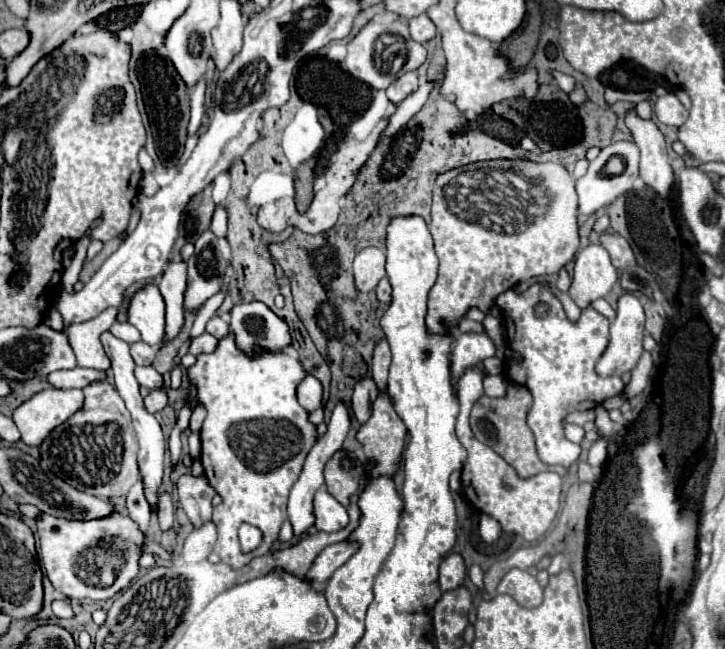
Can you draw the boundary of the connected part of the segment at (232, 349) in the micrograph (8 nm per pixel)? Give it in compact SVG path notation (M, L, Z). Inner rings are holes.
M229 332L223 336L211 354L199 354L197 362L187 368L189 384L197 388L195 400L207 408L207 418L203 422L203 436L201 436L201 462L205 468L205 478L223 498L219 506L213 508L213 522L219 532L219 540L215 544L215 552L221 556L223 562L231 564L233 568L245 566L251 558L267 554L271 544L279 536L281 522L287 518L287 496L291 486L295 484L297 476L301 474L303 460L311 446L317 440L315 426L309 424L307 412L295 398L297 384L305 378L305 370L299 360L287 356L285 352L269 352L269 350L255 350L255 356L247 356L243 350L237 348L235 336ZM247 522L259 526L263 540L253 552L241 552L237 530Z

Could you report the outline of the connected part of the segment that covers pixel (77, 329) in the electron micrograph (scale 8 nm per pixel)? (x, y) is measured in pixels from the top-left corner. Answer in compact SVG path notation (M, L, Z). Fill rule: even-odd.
M107 308L97 318L81 324L71 324L71 328L67 328L69 342L77 356L79 366L109 370L111 364L99 342L99 334L111 328L111 324L115 322L115 316L117 316L117 308Z

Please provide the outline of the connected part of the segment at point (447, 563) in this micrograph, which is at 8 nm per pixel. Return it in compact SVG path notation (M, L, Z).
M451 552L449 556L443 558L443 562L439 566L437 584L439 584L441 592L445 592L445 590L453 590L453 588L461 586L463 584L463 578L465 578L463 558L461 558L461 554Z

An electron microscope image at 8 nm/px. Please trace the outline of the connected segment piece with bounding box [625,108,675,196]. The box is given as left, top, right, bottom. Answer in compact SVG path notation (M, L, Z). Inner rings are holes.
M629 108L625 114L625 124L633 134L635 144L641 150L641 178L647 186L651 186L655 192L661 196L667 196L673 182L675 174L669 166L667 158L667 148L665 148L665 138L655 126L653 120L641 118L635 108Z

